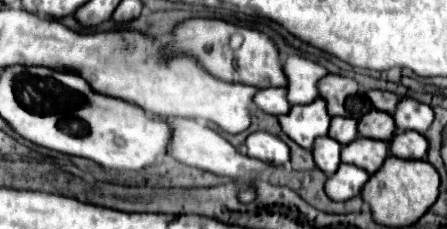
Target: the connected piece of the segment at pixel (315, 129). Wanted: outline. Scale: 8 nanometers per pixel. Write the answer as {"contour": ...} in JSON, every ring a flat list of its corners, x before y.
{"contour":[[316,98,312,104,306,106,292,106,292,110,286,116,280,116,278,120,282,130,306,150,314,146,316,138,326,136,330,128,326,100,322,98]]}

